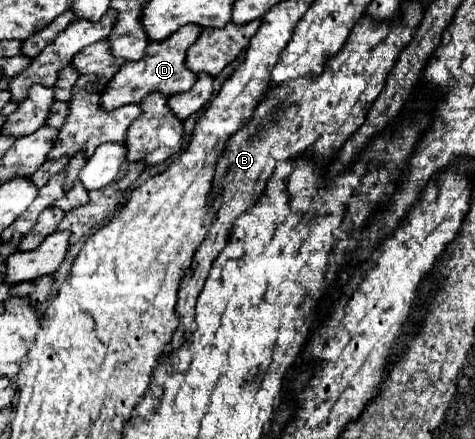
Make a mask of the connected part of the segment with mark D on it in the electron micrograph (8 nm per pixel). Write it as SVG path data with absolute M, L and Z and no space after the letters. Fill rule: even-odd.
M189 23L189 25L181 27L177 33L169 35L167 39L163 39L159 43L149 43L147 51L145 51L147 57L143 57L141 61L129 61L109 81L107 89L101 93L103 109L111 111L111 109L117 109L121 105L139 103L151 91L161 91L165 95L175 95L175 93L181 93L181 91L189 91L191 85L197 81L197 73L187 69L187 65L185 65L185 51L197 41L199 31L203 31L203 27Z

